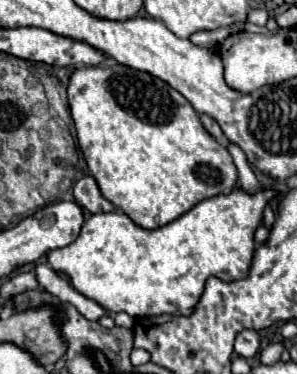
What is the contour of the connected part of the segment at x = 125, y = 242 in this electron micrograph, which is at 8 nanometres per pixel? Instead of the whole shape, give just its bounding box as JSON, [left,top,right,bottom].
[46,190,274,316]

